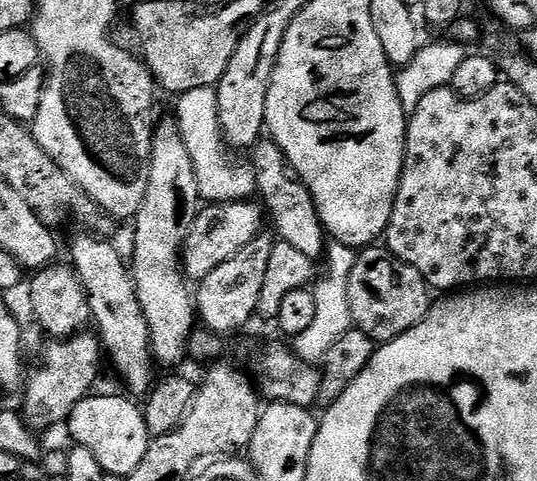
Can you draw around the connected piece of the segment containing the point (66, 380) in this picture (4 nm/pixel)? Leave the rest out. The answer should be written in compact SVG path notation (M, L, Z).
M77 334L65 338L55 339L42 352L42 365L34 373L27 375L24 380L26 388L26 410L24 409L24 419L34 430L40 428L50 428L53 424L65 425L72 414L73 408L86 396L91 395L94 383L98 380L98 363L104 360L104 349L97 335Z

